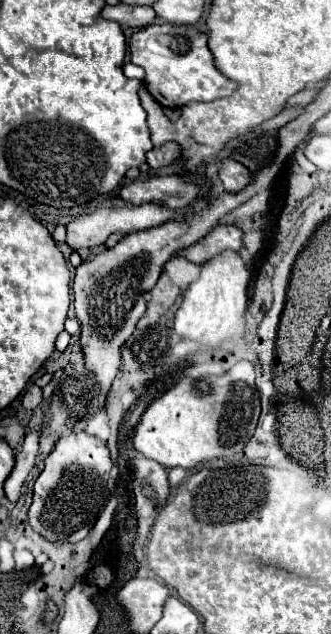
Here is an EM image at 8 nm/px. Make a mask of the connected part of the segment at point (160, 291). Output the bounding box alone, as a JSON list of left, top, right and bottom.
[137,272,179,330]

